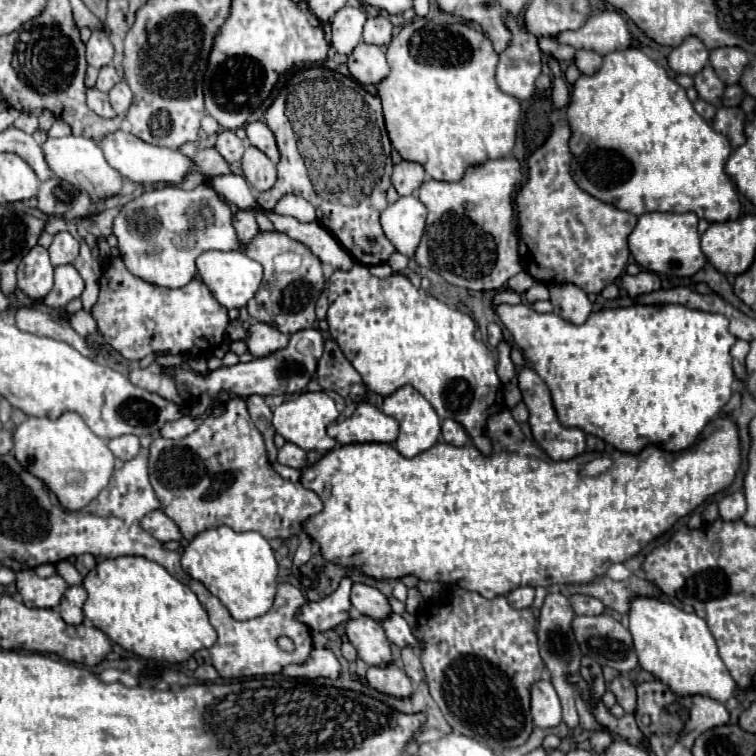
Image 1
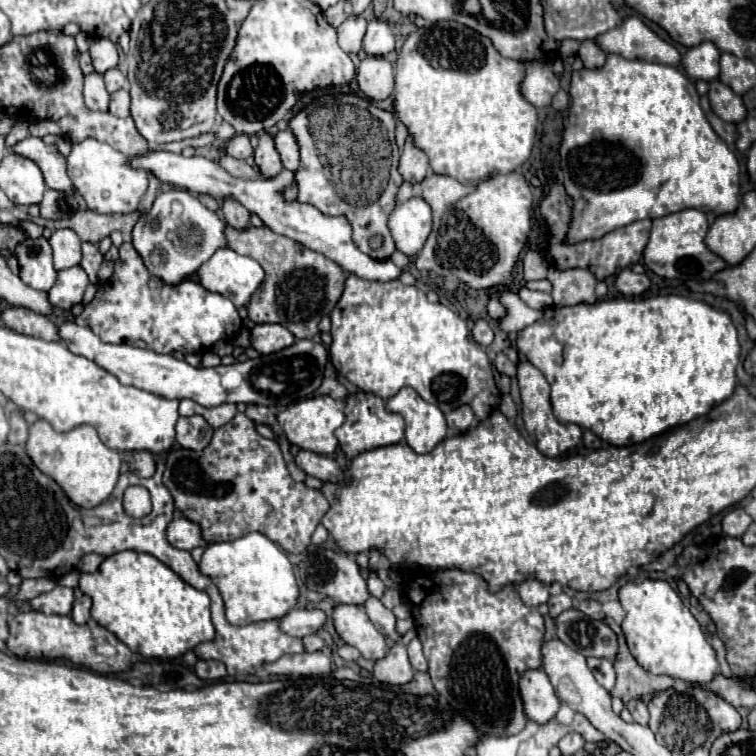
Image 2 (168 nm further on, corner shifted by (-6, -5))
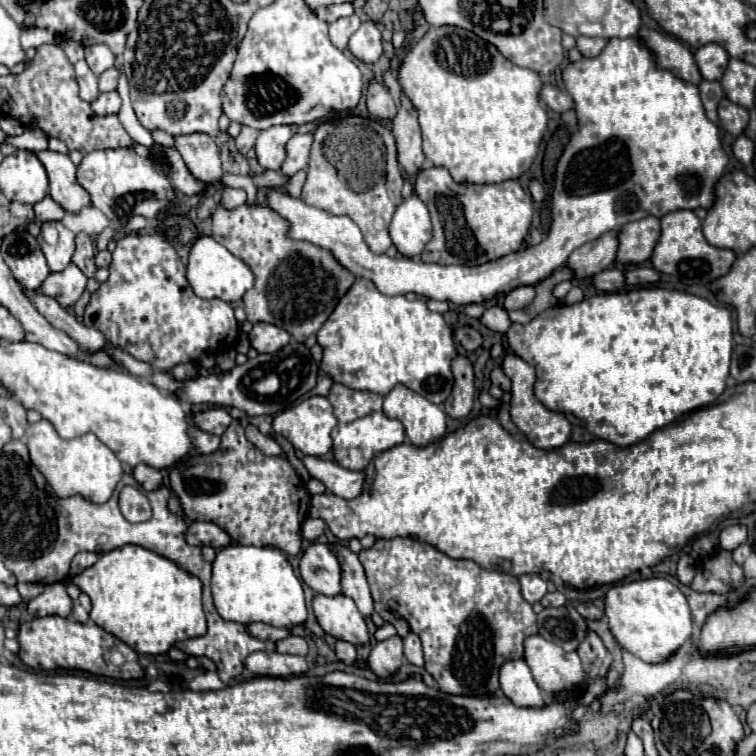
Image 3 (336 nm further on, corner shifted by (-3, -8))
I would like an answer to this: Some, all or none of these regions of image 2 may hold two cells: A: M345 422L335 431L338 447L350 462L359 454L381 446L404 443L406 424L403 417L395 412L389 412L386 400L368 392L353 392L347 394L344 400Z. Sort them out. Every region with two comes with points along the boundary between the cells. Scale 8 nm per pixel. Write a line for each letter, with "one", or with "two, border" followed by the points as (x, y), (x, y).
A: one

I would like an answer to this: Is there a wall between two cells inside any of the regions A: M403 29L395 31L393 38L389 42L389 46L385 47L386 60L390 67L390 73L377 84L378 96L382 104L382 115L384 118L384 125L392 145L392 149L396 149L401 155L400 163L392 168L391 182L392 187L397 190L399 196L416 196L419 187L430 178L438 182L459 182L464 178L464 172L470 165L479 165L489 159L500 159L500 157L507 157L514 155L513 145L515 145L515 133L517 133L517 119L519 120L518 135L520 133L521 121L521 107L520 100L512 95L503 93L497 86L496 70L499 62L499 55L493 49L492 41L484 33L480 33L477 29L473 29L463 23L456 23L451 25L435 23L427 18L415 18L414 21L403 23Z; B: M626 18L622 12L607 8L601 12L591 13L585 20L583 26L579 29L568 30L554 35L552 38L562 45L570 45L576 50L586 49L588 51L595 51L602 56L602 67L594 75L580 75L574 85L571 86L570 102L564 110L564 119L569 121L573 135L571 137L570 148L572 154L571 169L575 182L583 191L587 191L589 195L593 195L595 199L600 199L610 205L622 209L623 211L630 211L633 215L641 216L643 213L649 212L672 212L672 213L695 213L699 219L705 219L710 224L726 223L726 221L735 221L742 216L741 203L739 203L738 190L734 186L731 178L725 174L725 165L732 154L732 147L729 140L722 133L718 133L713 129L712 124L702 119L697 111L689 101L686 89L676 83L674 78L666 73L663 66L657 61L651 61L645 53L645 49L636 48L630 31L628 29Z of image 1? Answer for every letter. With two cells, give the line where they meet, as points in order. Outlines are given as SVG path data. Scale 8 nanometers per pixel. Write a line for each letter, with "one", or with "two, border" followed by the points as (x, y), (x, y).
A: two, border (403, 160), (418, 162), (422, 166), (427, 178)
B: two, border (633, 43), (631, 46), (607, 52), (602, 56)

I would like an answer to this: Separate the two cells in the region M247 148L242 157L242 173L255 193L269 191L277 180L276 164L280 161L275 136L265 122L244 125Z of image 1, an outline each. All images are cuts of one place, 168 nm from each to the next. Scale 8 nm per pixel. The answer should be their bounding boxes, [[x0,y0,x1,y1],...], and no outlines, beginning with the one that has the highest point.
[[244,121,280,164],[242,145,277,193]]

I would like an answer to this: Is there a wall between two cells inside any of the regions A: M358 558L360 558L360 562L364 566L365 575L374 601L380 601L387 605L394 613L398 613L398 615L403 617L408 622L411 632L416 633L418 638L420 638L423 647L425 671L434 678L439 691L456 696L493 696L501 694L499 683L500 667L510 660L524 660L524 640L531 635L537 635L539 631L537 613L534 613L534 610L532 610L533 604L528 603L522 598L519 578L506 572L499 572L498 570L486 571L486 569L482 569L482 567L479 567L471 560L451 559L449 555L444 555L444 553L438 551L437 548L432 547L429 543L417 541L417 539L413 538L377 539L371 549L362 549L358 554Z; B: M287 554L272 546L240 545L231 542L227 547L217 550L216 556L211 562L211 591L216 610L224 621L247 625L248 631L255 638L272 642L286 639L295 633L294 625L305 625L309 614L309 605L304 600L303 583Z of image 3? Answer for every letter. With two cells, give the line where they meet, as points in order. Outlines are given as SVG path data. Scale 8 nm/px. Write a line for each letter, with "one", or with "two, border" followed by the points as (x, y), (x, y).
A: one
B: two, border (247, 626), (250, 622), (261, 621), (274, 626), (290, 627), (293, 629)

